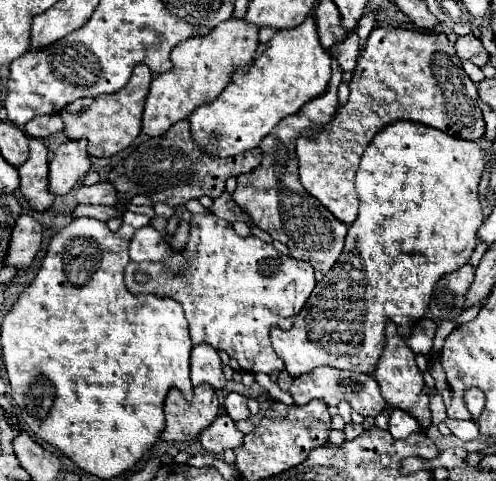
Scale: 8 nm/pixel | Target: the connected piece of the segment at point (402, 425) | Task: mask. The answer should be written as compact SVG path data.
M395 409L391 413L391 419L389 419L389 433L395 437L395 439L407 439L411 433L417 433L421 431L421 425L417 423L415 417L411 417L409 413L401 411L401 409Z

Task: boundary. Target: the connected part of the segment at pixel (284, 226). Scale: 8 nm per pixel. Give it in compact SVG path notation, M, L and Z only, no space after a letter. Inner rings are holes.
M331 57L331 67L333 75L325 93L305 103L305 107L297 115L289 115L281 123L277 123L277 127L273 127L273 131L259 145L263 151L261 165L249 173L239 175L235 191L237 205L245 213L249 213L263 231L267 231L273 239L285 243L291 257L311 263L313 269L321 273L327 273L339 259L347 235L347 225L335 219L335 215L327 207L323 207L313 195L309 195L307 189L301 185L297 173L299 161L295 155L295 139L299 135L311 135L309 131L319 129L333 117L339 103L337 87L343 79L343 71L335 57Z

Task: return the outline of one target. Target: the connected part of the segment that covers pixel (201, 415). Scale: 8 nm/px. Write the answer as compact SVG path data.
M209 385L193 387L193 399L187 401L183 393L173 387L165 397L167 425L161 433L165 441L193 441L219 415L217 391Z

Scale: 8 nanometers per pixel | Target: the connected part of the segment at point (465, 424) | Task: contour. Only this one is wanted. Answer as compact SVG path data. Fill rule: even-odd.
M445 419L445 425L451 429L453 435L457 435L459 439L463 441L469 441L469 439L477 439L479 437L479 427L477 427L477 421L455 421L455 419Z

